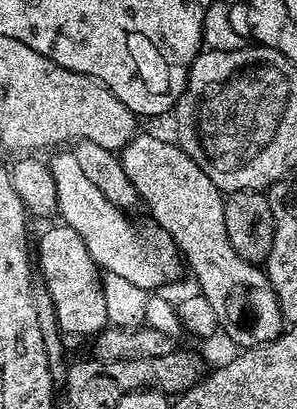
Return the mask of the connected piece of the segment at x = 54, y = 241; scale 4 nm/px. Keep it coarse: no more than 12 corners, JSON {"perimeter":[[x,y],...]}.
{"perimeter":[[50,227],[36,247],[59,328],[107,322],[100,268],[80,233]]}

